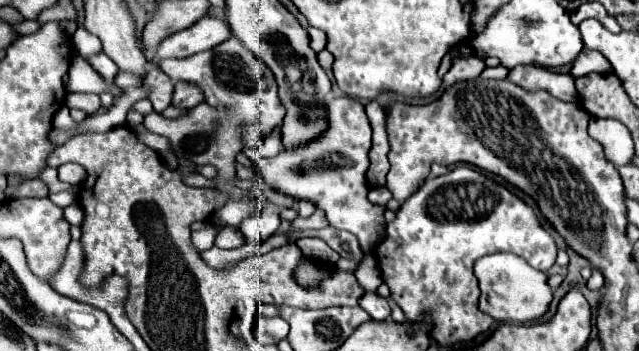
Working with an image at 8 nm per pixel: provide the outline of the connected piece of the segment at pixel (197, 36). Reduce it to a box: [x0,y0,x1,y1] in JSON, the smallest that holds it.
[157,16,229,60]

